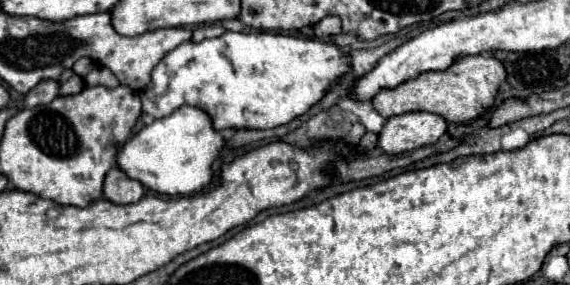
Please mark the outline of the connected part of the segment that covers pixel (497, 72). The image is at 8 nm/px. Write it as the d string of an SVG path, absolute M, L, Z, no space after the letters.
M490 54L464 56L464 58L456 60L452 66L448 66L446 70L422 72L416 78L410 78L410 80L398 84L396 88L380 90L372 98L372 106L384 118L392 118L392 116L414 112L414 110L424 110L424 112L440 114L448 122L462 124L466 120L480 116L494 104L498 86L504 82L504 78L506 78L504 66Z

